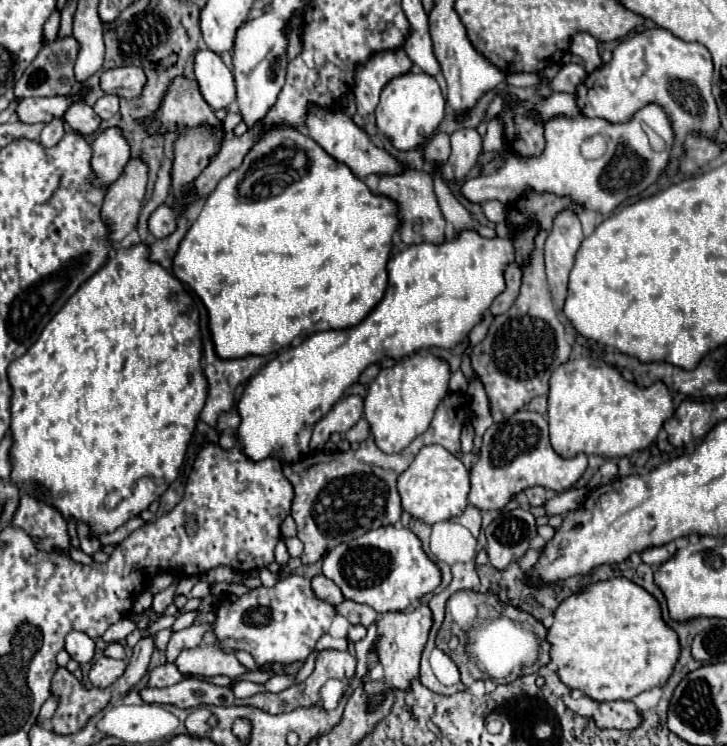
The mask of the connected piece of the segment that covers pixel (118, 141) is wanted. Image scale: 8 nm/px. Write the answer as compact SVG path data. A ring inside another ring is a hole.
M111 127L97 135L91 149L91 169L95 173L91 185L109 187L113 181L119 179L129 161L129 143L117 127Z

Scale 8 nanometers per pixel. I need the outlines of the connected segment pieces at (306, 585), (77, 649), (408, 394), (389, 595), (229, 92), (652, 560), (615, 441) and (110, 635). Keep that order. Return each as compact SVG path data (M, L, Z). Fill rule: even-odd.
M287 575L275 587L257 587L245 595L225 593L217 597L215 621L211 623L217 647L225 653L247 651L259 665L281 663L291 665L305 661L315 649L315 643L329 631L335 619L335 607L319 601L311 593L311 581L299 575Z
M69 633L67 641L65 641L65 651L77 663L89 663L95 655L95 643L85 633Z
M413 353L375 377L365 397L365 419L381 451L399 453L417 435L427 431L437 405L449 393L449 375L451 371L445 359L433 353Z
M399 525L379 527L337 545L323 561L323 575L343 591L345 599L369 605L377 613L403 611L441 583L441 571L427 559L421 541Z
M201 49L195 57L195 77L205 101L213 109L229 109L235 101L235 81L217 53Z
M667 543L667 545L661 545L661 547L651 547L647 551L641 553L641 559L647 563L647 565L663 565L665 561L669 561L673 555L675 555L677 547L675 543Z
M593 357L569 359L561 363L549 379L549 411L547 411L549 435L553 449L557 451L557 455L565 459L575 457L577 453L601 455L605 459L629 457L633 451L647 449L655 441L657 433L661 431L667 417L671 417L671 413L673 401L665 383L655 381L649 387L639 387L637 383L627 381L615 365L609 365L603 359Z
M125 617L121 621L117 621L115 625L111 625L105 633L103 633L103 641L105 643L117 643L117 641L123 641L129 633L133 633L137 629L137 623L131 619L131 617Z

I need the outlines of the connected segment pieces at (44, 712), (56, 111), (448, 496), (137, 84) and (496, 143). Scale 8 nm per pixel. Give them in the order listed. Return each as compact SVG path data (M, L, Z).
M51 695L40 709L40 713L38 716L39 726L41 725L41 721L43 719L50 719L54 715L57 705L58 705L57 697L54 695Z
M29 97L19 103L19 119L27 123L49 123L51 119L63 117L73 97Z
M427 445L419 451L415 461L409 465L409 469L399 477L397 489L401 495L403 509L415 517L421 519L427 525L433 525L437 521L447 521L453 517L459 517L467 507L467 495L469 495L469 471L461 463L459 457L449 453L441 445Z
M129 65L129 67L117 67L117 69L103 71L99 81L101 81L101 89L105 93L113 93L117 97L131 99L143 91L147 77L145 77L143 69Z
M493 117L487 127L487 135L483 139L483 151L499 151L503 149L503 121L499 117Z

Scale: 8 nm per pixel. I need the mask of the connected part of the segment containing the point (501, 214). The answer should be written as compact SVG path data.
M485 201L483 213L489 221L501 221L507 215L507 207L501 201Z

